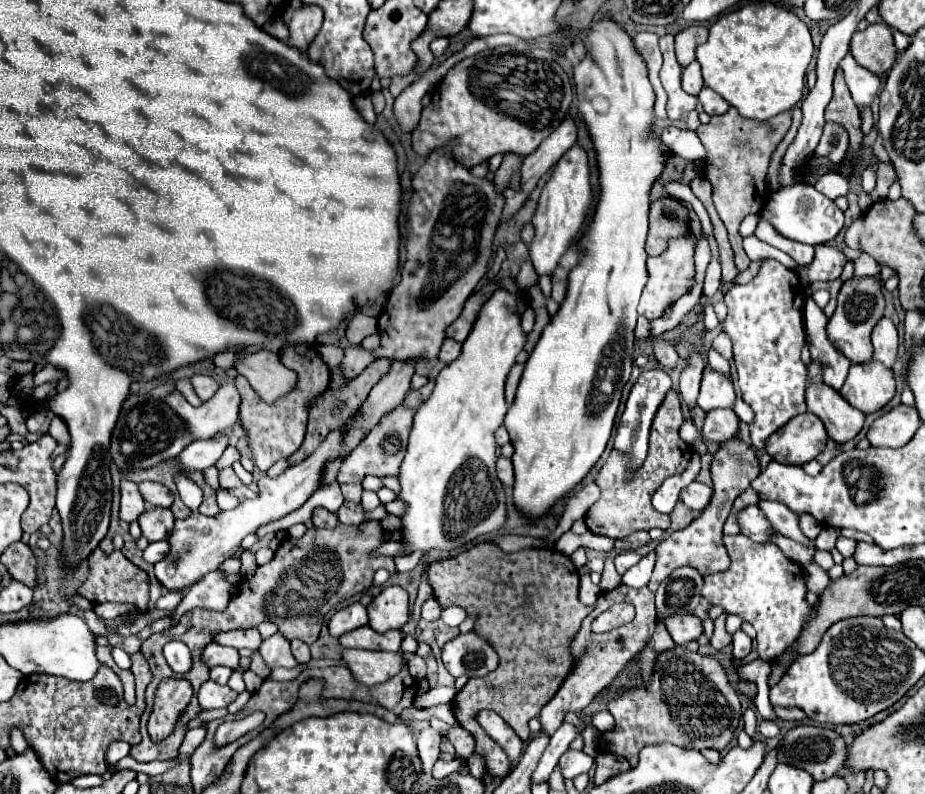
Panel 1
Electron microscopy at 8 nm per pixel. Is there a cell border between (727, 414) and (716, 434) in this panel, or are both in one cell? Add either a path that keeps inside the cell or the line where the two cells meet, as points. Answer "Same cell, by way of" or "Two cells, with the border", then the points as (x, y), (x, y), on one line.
Same cell, by way of (728, 427)

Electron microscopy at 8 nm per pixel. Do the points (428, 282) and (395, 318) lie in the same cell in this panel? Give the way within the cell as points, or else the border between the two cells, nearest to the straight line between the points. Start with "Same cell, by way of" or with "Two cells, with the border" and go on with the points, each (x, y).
Same cell, by way of (416, 301)

